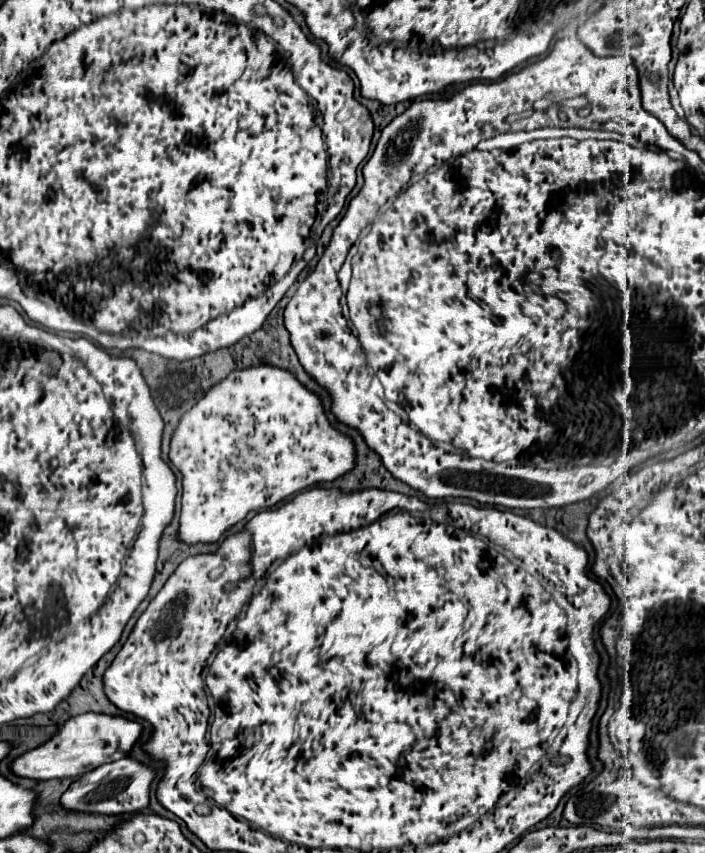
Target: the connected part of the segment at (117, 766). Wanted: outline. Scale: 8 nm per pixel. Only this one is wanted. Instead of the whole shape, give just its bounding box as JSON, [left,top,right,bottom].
[62,758,156,814]

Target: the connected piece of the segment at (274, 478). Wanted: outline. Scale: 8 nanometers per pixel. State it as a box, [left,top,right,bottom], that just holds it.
[168,362,356,546]

